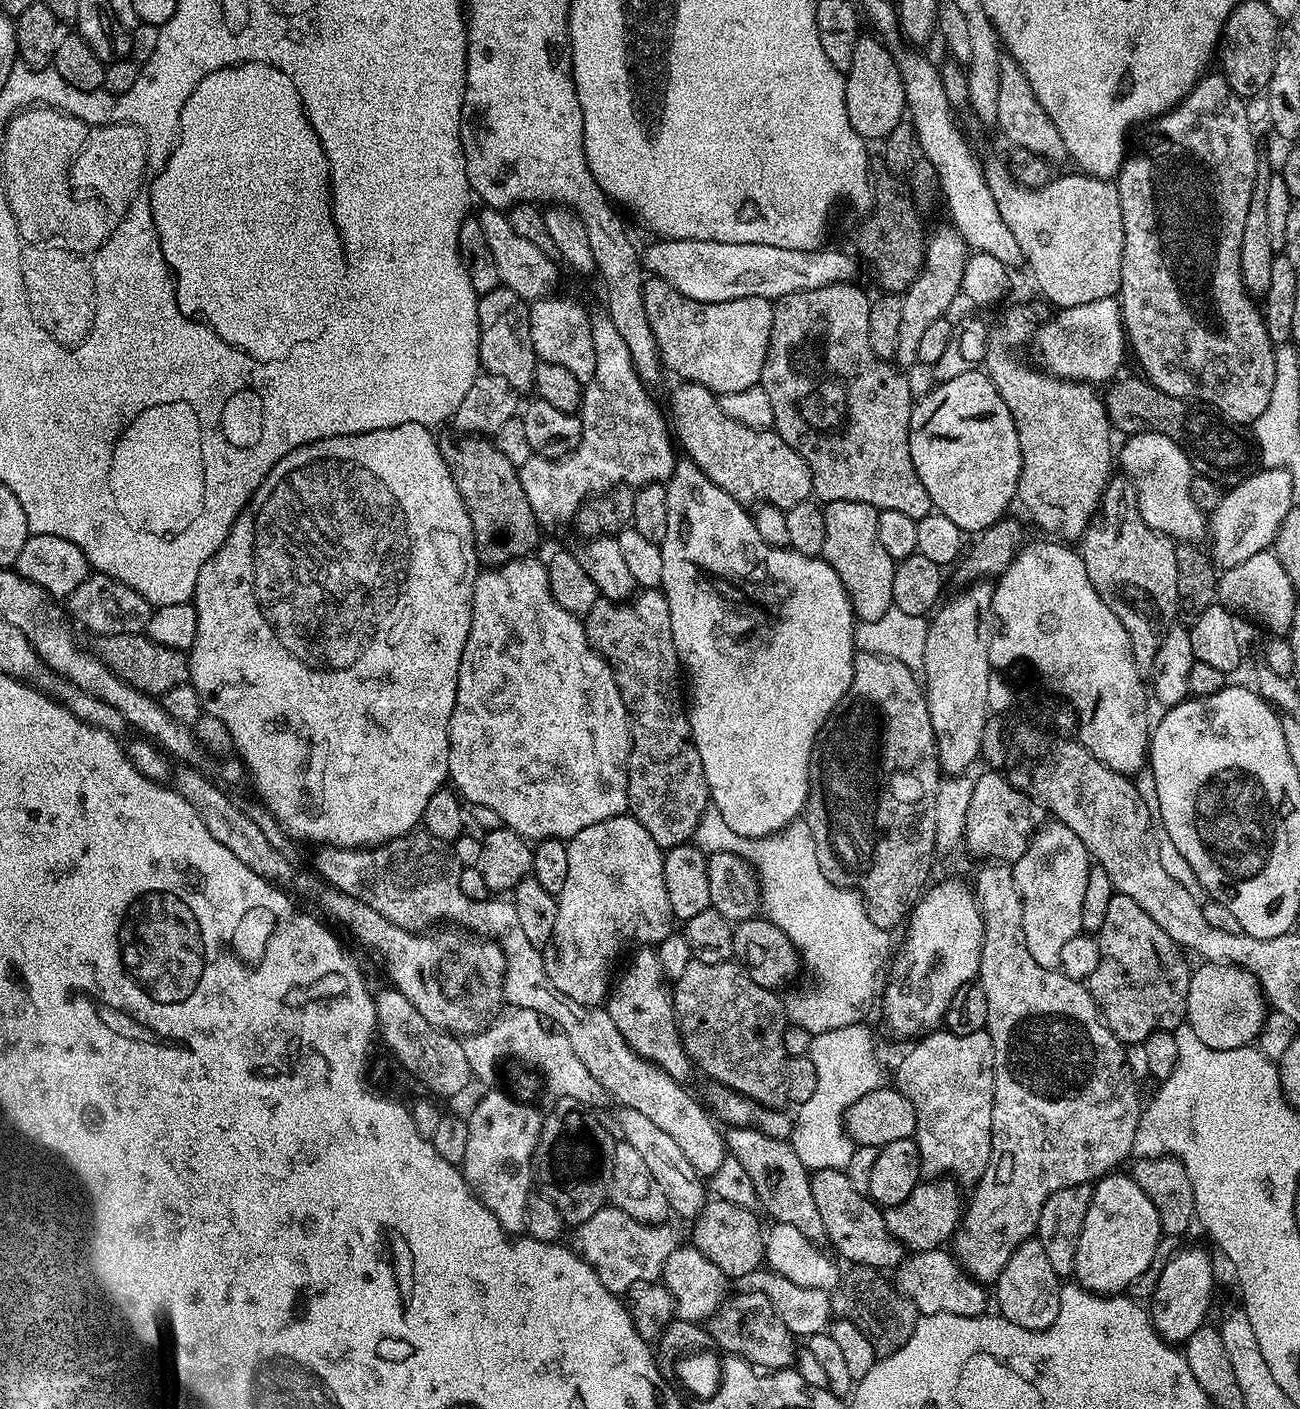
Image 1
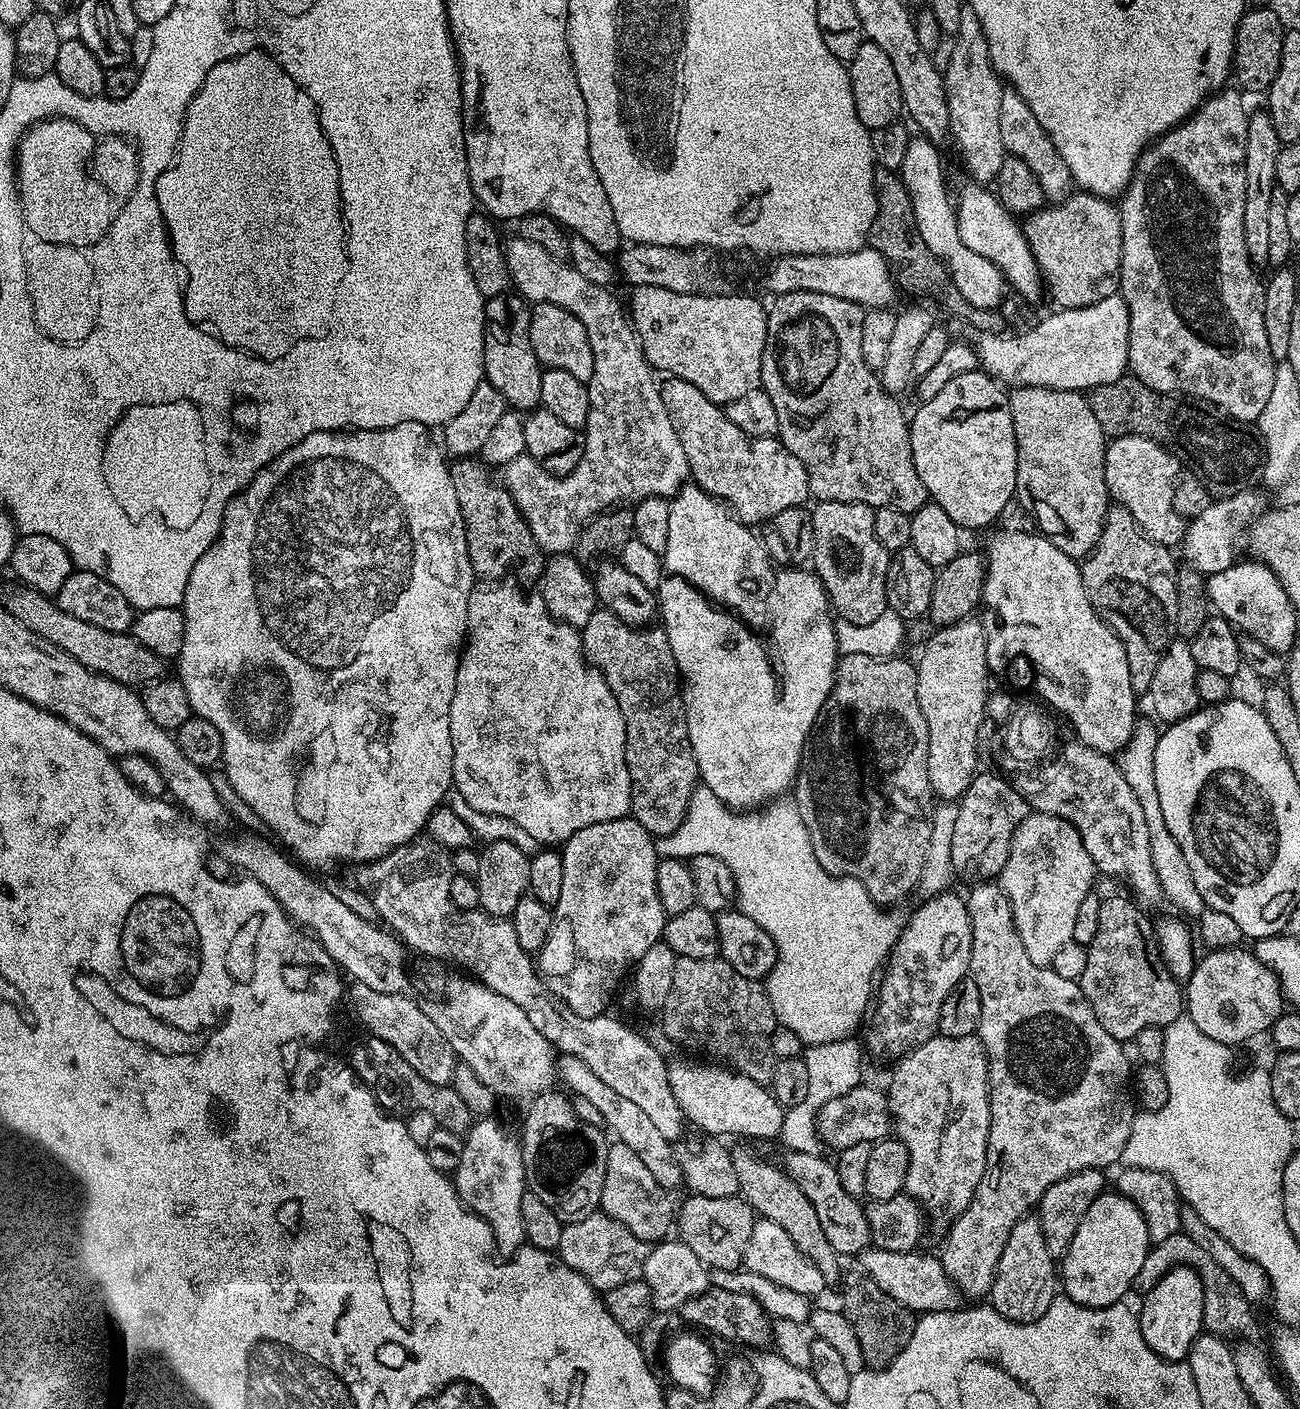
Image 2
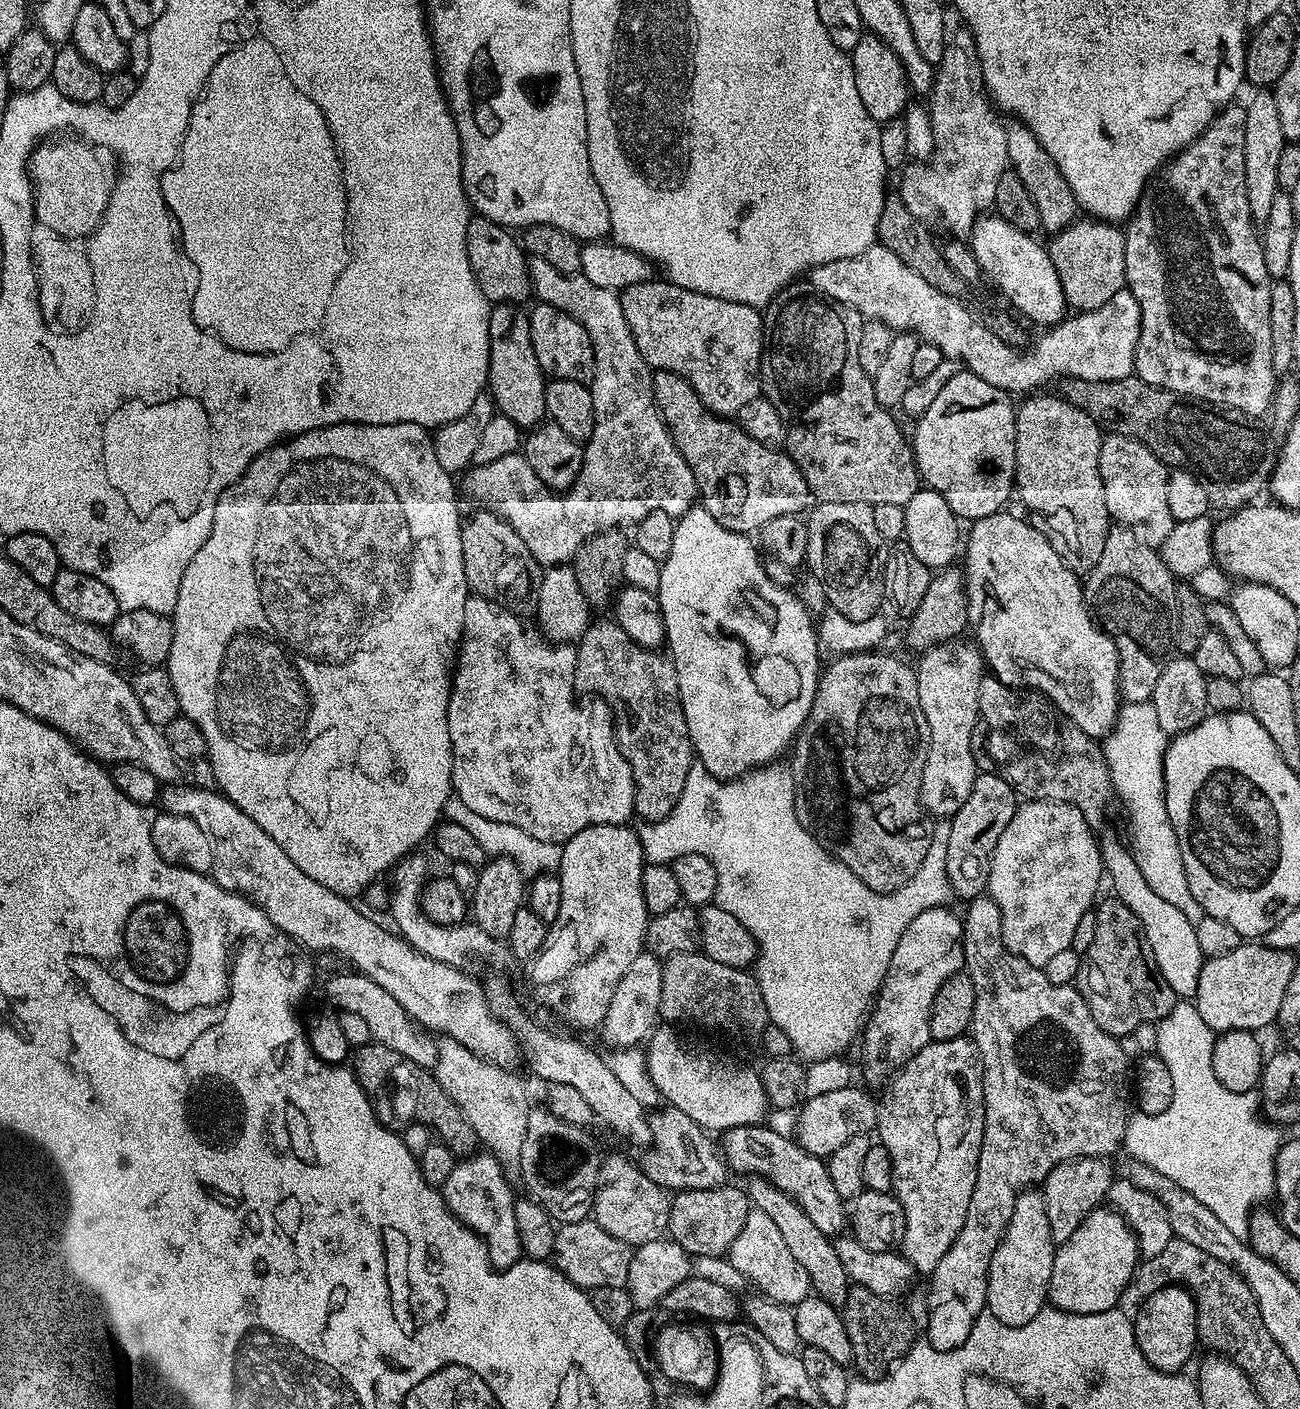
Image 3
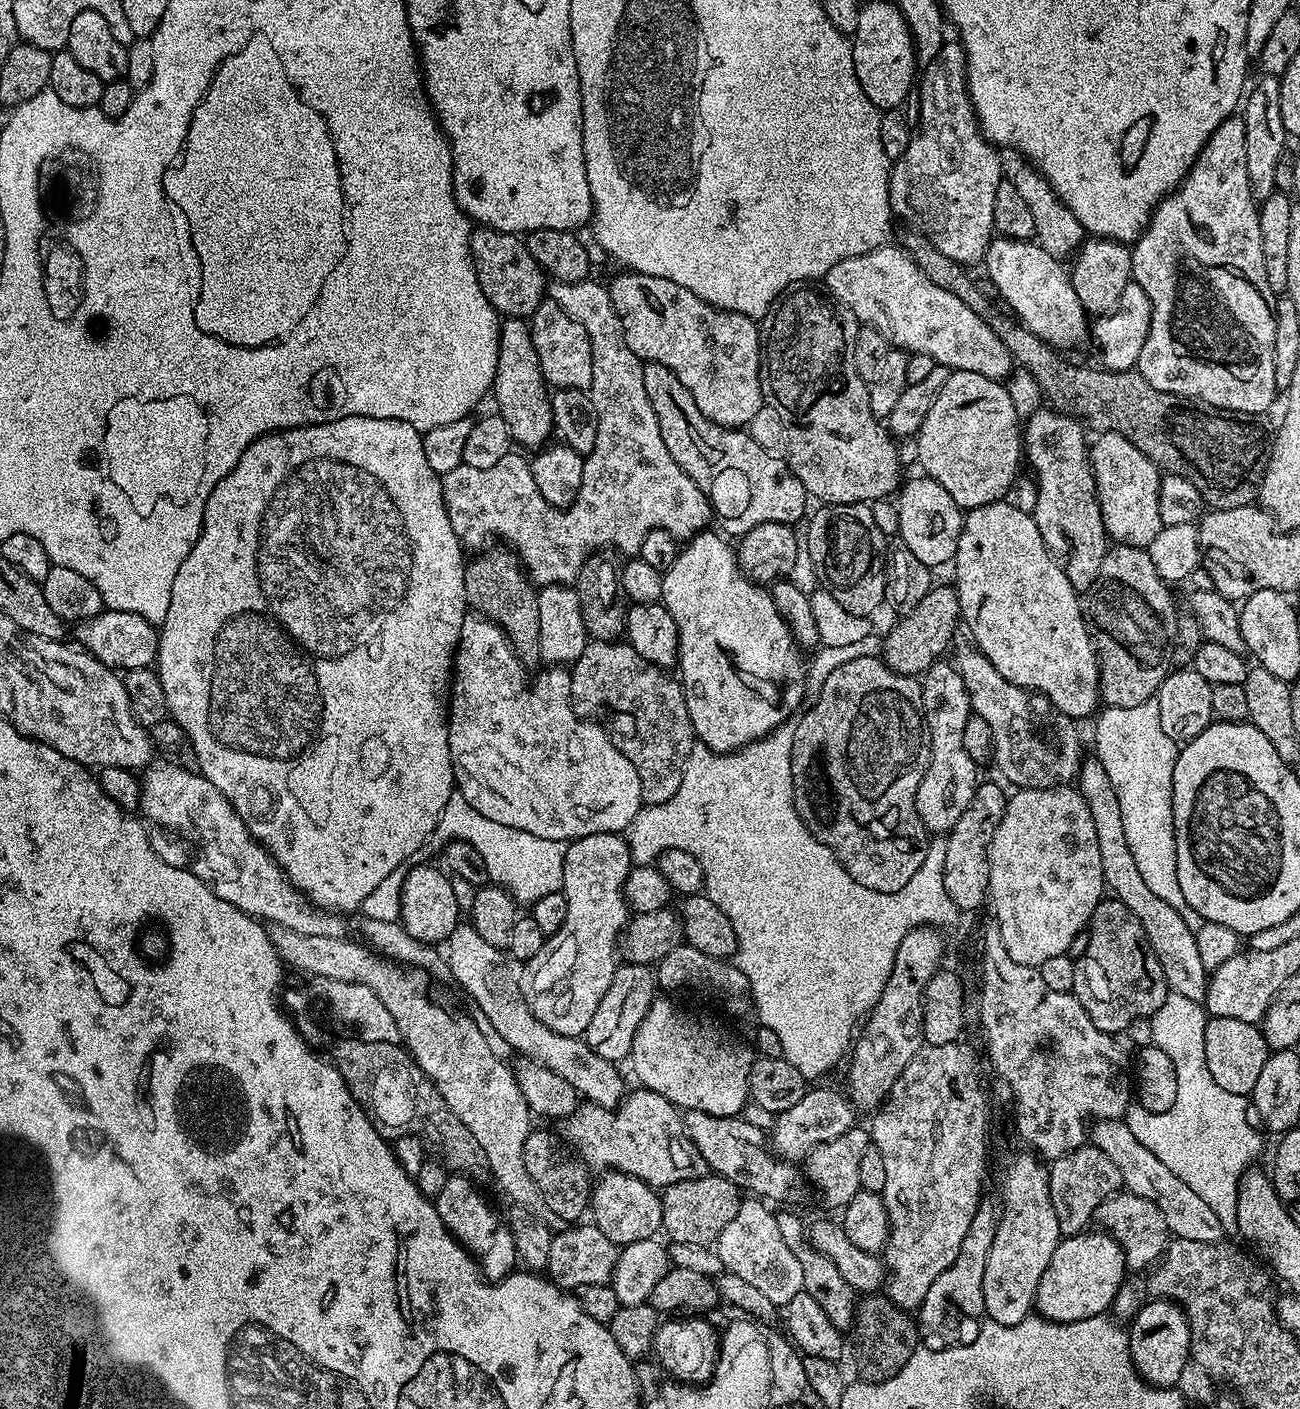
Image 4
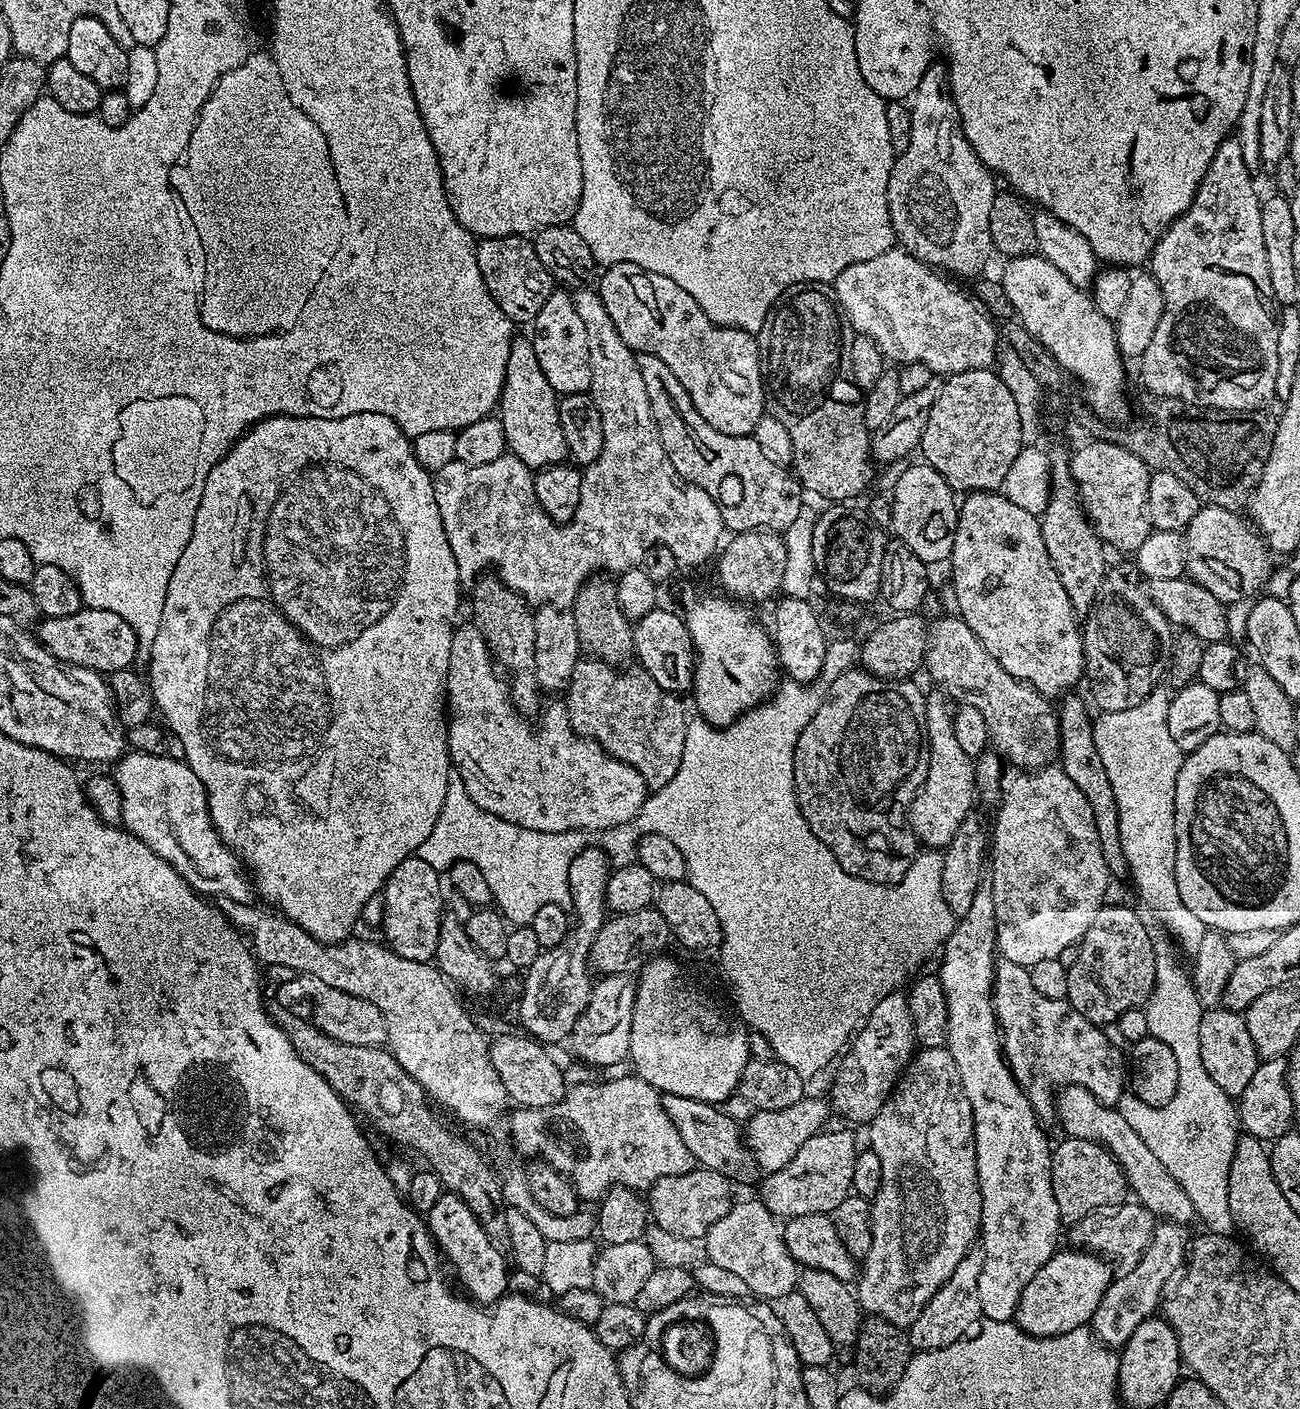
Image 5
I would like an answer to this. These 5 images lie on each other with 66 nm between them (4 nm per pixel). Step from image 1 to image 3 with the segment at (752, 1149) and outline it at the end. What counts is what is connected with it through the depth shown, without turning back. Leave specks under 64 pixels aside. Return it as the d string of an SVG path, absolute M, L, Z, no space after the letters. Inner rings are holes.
M752 1178L747 1181L746 1191L753 1209L770 1214L774 1218L774 1226L782 1233L790 1254L794 1254L795 1260L806 1270L806 1274L812 1283L812 1292L821 1296L826 1302L842 1306L848 1297L850 1281L846 1270L842 1266L842 1258L838 1258L838 1250L835 1243L810 1222L810 1214L798 1206L796 1200L791 1200L782 1190L778 1190L770 1181L763 1178Z

